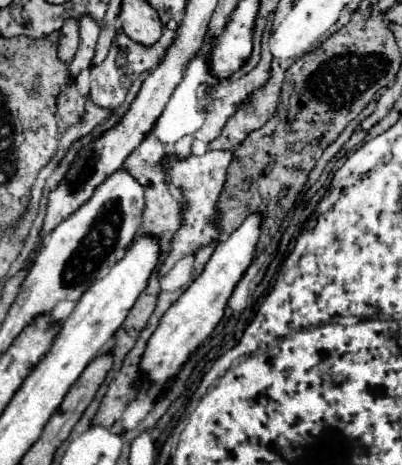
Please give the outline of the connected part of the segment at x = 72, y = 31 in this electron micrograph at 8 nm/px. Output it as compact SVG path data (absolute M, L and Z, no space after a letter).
M69 17L65 19L59 31L59 59L67 61L77 53L79 47L79 21Z

